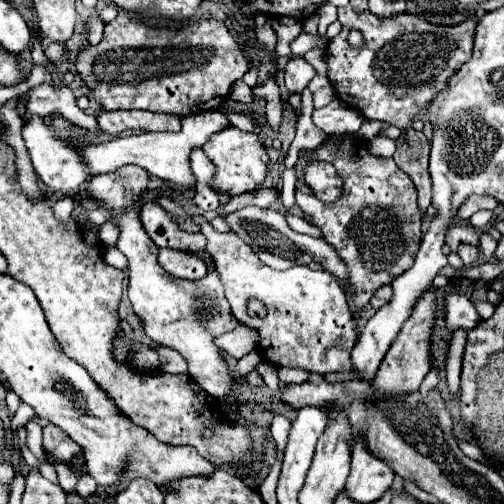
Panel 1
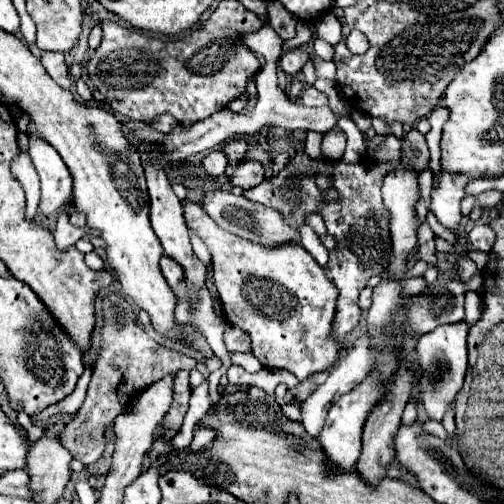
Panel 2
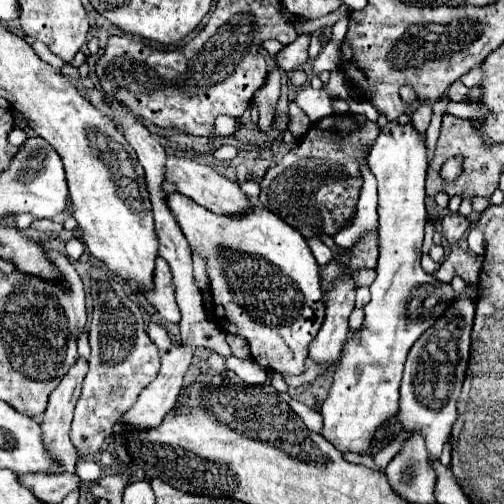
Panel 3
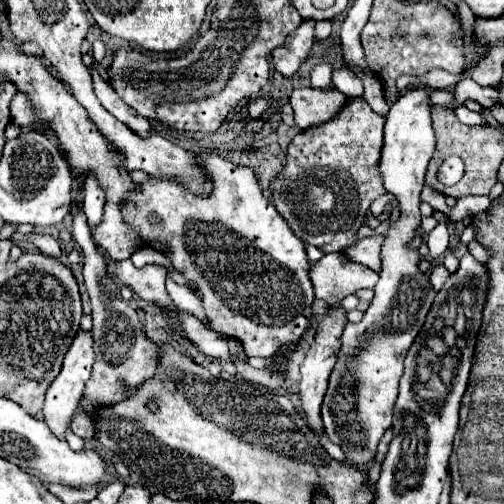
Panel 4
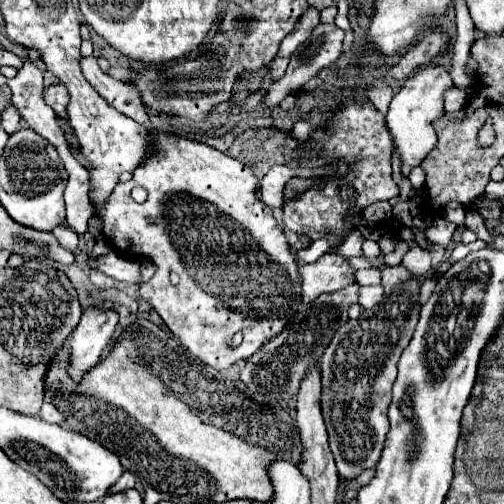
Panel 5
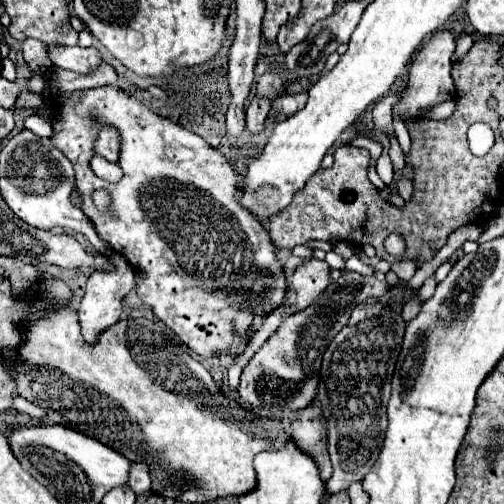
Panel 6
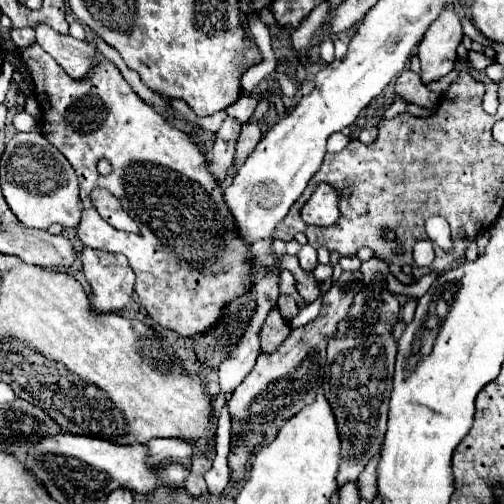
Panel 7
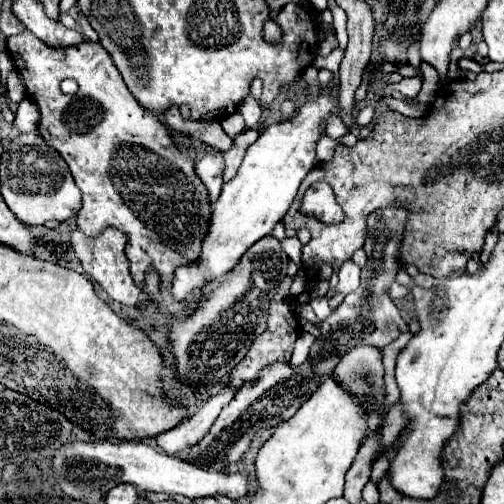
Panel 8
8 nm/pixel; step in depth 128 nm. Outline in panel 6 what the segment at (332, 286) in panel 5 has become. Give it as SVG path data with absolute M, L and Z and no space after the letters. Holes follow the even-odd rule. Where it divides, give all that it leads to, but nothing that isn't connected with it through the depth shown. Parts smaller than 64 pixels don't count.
M312 258L298 266L292 274L292 288L296 292L296 310L306 310L330 284L330 266L324 260Z

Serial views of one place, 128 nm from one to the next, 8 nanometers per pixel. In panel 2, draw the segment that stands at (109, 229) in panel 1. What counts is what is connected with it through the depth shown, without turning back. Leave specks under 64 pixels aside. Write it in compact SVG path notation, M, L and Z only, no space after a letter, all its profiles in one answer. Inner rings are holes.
M62 212L60 218L58 218L58 226L56 226L56 232L54 232L54 240L56 240L56 246L58 250L68 250L76 240L80 240L80 236L84 232L92 232L90 228L76 228L68 222L68 214Z

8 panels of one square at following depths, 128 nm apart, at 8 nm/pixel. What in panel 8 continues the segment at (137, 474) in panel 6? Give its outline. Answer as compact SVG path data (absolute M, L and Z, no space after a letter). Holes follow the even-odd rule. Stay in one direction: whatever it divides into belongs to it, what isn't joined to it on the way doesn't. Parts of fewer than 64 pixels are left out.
M224 388L218 396L212 398L212 404L206 404L204 408L200 408L196 416L192 416L190 420L184 420L182 424L178 424L172 430L158 434L156 436L158 446L162 450L166 450L168 454L176 454L176 452L190 448L190 444L194 444L196 440L200 440L204 436L204 432L208 432L208 426L212 426L212 422L220 414L222 406L226 406L232 398L234 398L234 392L230 388Z

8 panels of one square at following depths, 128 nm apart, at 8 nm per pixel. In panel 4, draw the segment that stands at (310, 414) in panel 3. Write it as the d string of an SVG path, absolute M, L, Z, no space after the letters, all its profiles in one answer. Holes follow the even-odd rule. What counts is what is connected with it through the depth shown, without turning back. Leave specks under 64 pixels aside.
M326 434L322 436L322 444L324 444L324 448L326 448L326 452L334 458L334 460L338 460L338 462L344 462L345 454L342 448L338 448L336 444L332 444L328 438L326 438Z

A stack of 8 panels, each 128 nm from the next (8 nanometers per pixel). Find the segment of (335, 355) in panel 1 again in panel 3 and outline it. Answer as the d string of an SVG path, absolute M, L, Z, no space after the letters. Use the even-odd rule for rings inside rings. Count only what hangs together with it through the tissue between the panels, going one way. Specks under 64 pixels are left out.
M180 192L168 194L166 206L180 224L190 250L206 260L214 318L224 332L244 338L252 348L252 360L260 366L302 374L308 346L324 320L320 268L304 236L260 206L242 216L220 216Z

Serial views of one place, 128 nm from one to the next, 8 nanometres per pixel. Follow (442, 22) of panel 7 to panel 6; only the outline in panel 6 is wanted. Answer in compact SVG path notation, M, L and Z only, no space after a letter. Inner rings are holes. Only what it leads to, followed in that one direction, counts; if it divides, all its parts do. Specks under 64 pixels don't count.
M440 30L440 32L436 32L436 34L432 34L424 40L424 44L416 52L412 68L410 68L406 94L394 106L394 114L402 114L404 118L418 118L420 110L426 110L428 106L434 106L438 102L452 98L454 84L452 84L452 78L450 78L450 66L452 66L454 50L456 50L456 38L450 30Z

